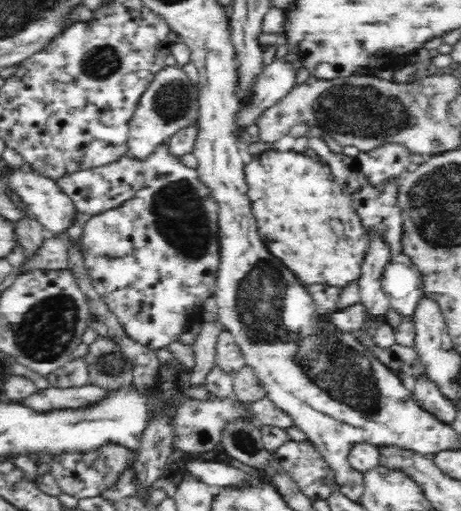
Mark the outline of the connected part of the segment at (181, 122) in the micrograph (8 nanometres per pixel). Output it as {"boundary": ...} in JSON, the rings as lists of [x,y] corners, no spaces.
{"boundary":[[[178,64],[164,65],[158,70],[150,84],[147,84],[144,94],[138,100],[130,117],[128,143],[130,143],[132,156],[143,160],[150,154],[154,154],[160,146],[165,146],[180,130],[195,126],[200,118],[198,96],[199,86],[192,82],[188,73]]]}

